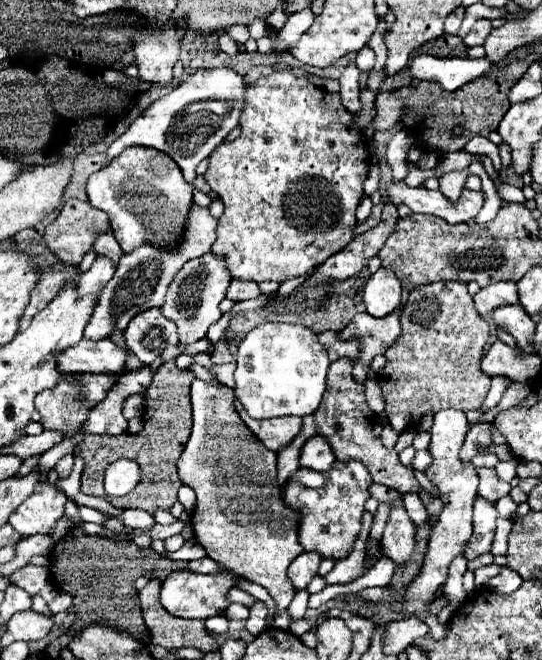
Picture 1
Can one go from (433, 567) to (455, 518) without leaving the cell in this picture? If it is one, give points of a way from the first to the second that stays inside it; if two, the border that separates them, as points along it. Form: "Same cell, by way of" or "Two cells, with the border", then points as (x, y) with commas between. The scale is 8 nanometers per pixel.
Same cell, by way of (447, 550)

